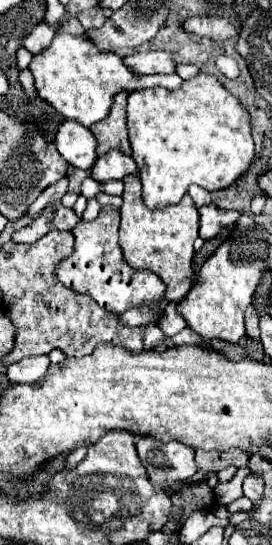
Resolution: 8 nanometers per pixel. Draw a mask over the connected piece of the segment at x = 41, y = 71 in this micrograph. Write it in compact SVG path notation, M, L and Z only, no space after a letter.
M56 31L52 45L42 55L34 55L30 63L30 73L34 75L38 95L46 103L50 103L58 111L58 115L76 119L84 127L102 121L112 109L112 97L122 91L134 91L154 85L174 89L182 81L176 73L148 75L142 79L134 77L124 67L122 57L118 57L116 53L100 53L96 45L84 35L68 35L64 31Z

